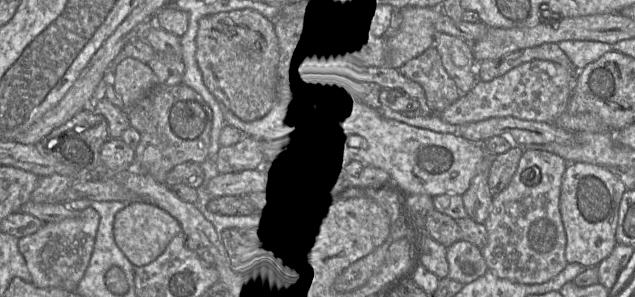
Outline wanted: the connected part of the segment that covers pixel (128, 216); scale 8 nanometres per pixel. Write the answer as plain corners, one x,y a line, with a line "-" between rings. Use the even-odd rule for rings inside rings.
146,201
128,204
116,214
113,224
117,246
135,267
144,266
154,261
181,231
180,223
173,216

